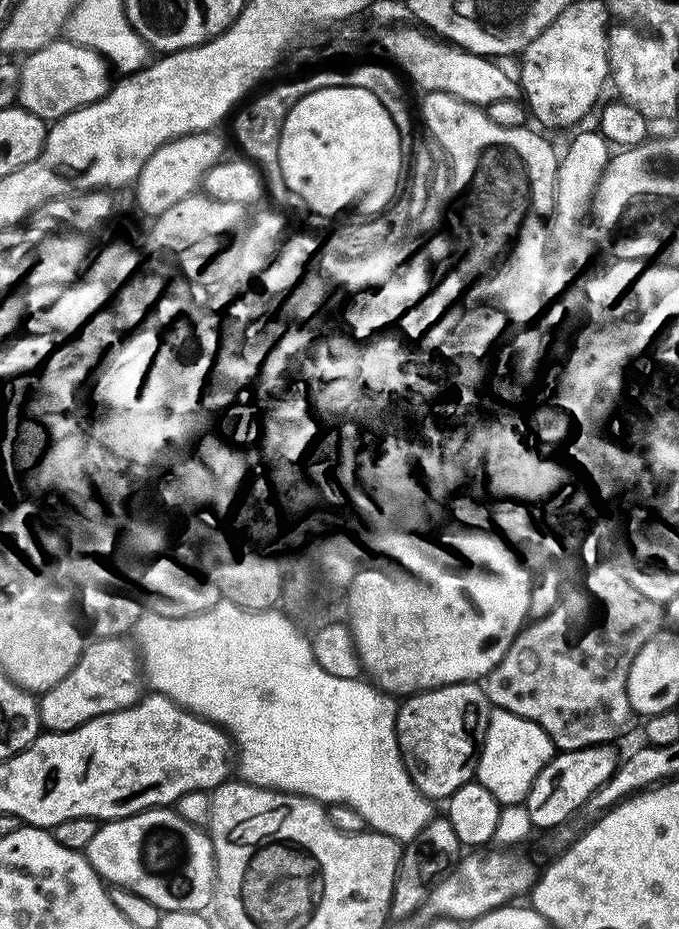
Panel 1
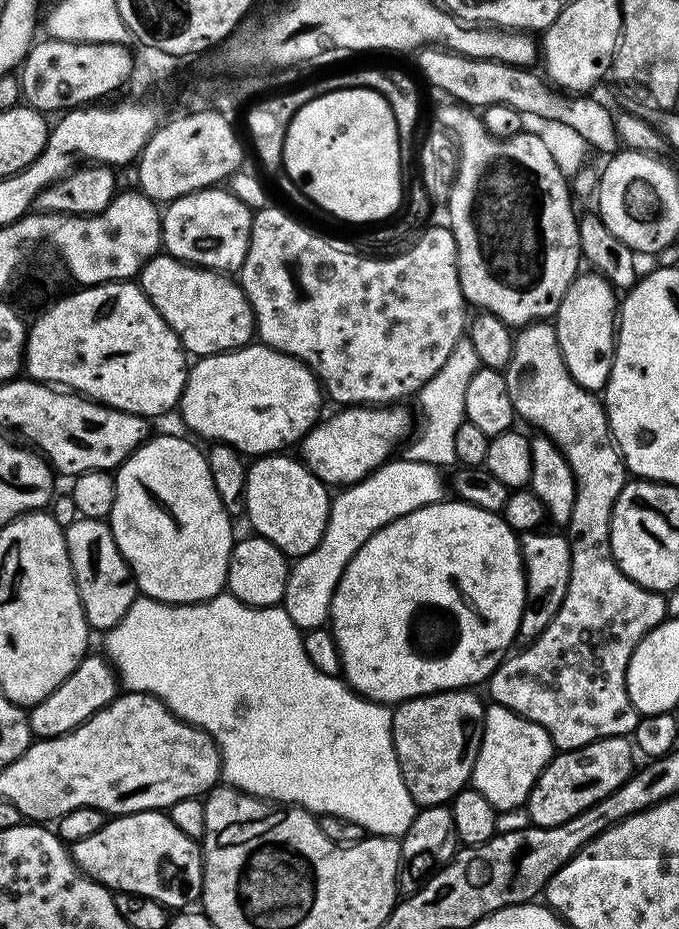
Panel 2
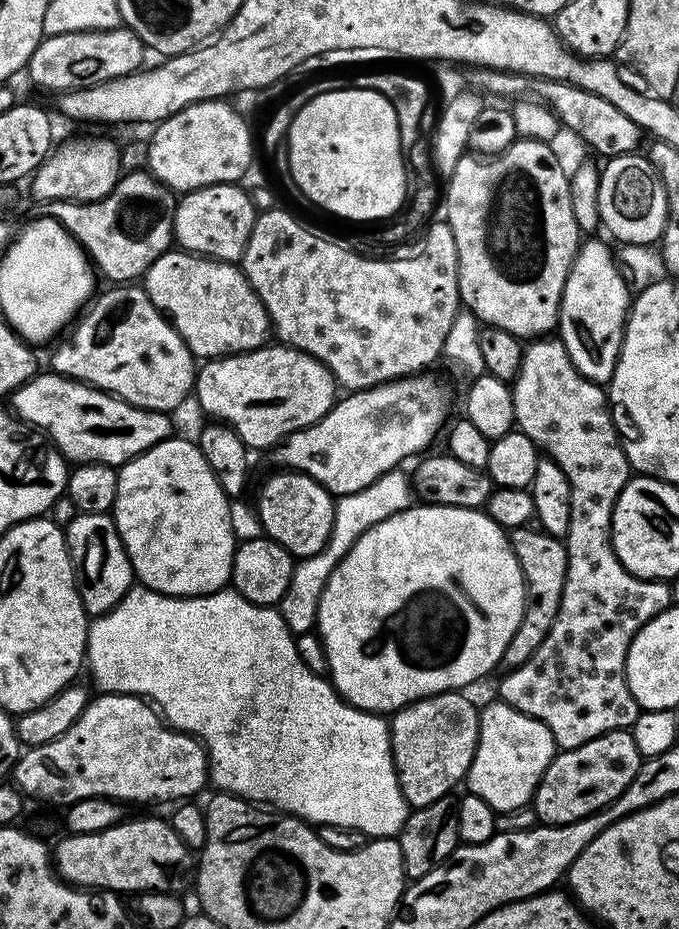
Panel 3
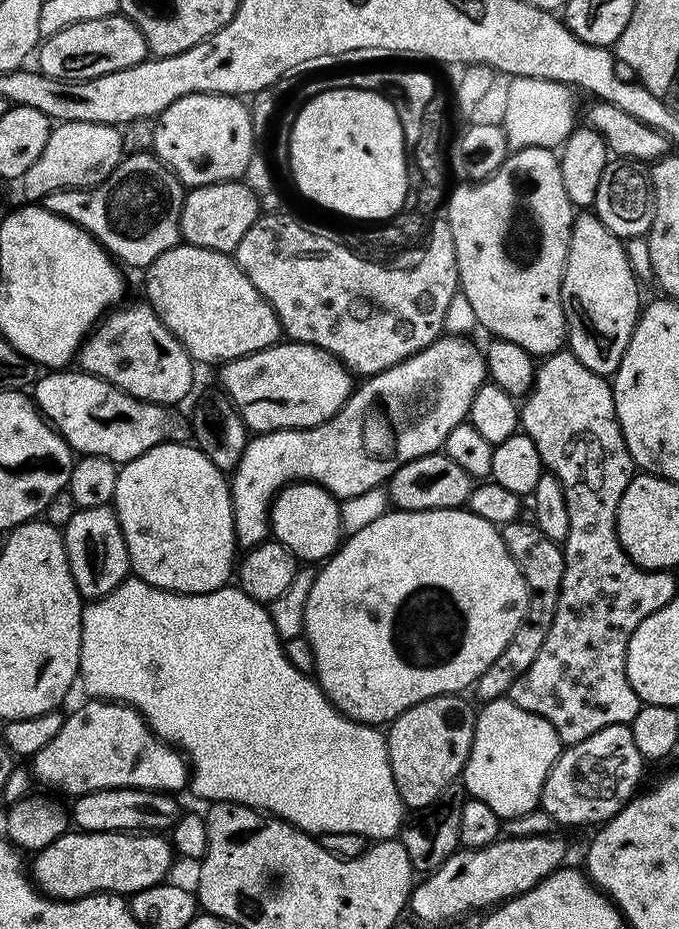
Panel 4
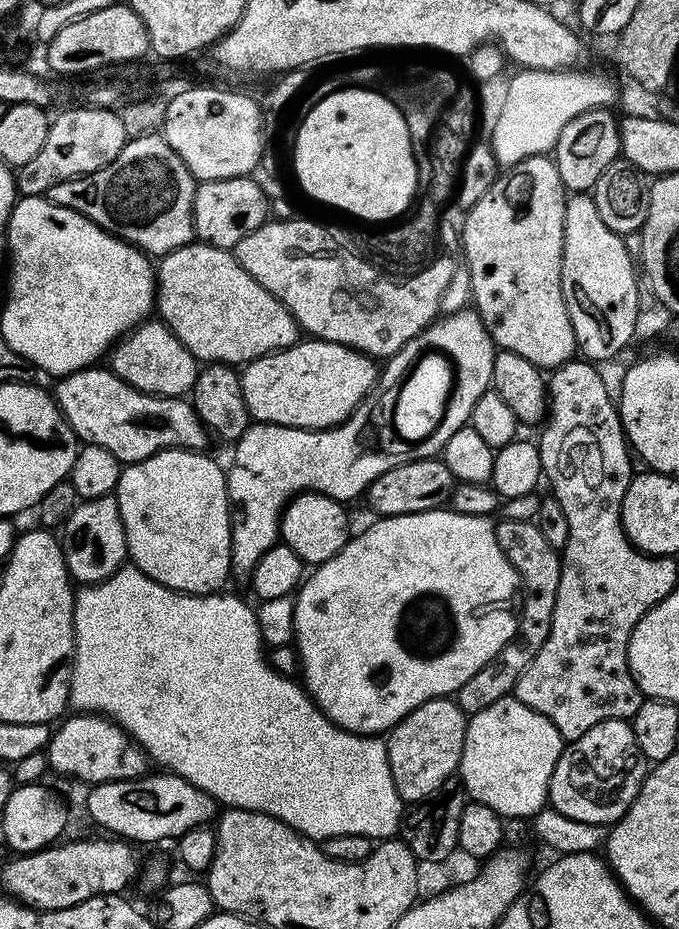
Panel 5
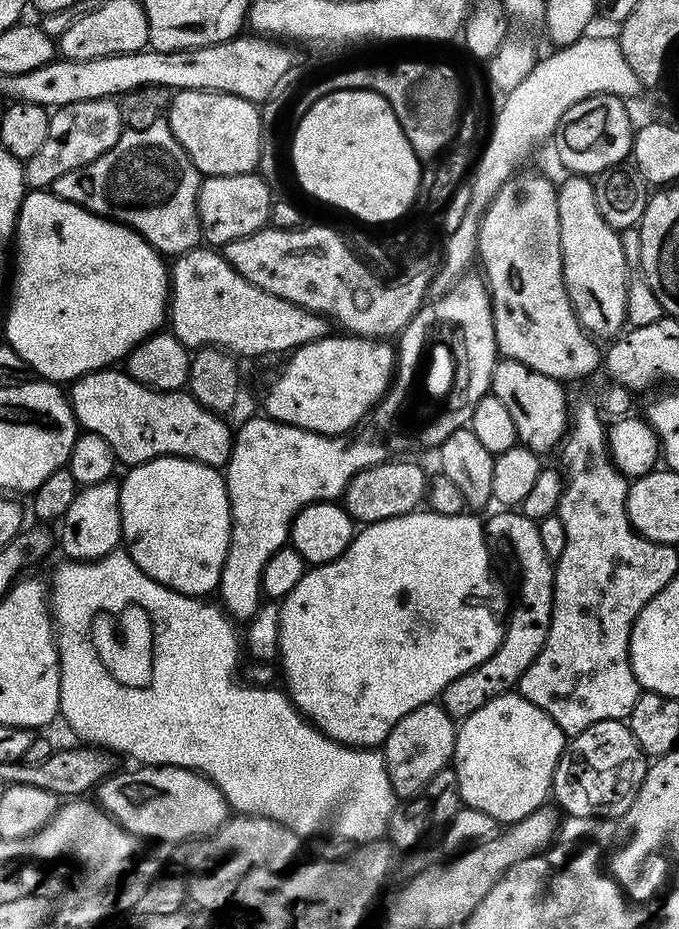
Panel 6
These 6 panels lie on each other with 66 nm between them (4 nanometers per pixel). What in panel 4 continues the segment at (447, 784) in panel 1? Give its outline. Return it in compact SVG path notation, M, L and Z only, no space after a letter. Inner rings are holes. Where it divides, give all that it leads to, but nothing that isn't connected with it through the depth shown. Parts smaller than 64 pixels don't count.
M460 694L435 696L406 710L398 719L387 725L388 761L394 778L394 786L400 795L400 803L405 809L433 807L437 803L436 799L455 780L457 783L458 777L463 773L464 764L468 760L474 742L474 726L476 725L476 712L463 700L464 698Z

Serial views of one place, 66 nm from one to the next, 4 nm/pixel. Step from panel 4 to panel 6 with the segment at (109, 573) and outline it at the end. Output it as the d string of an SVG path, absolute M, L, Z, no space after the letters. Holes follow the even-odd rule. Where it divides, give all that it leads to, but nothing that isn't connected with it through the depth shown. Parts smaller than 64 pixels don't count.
M115 479L103 480L101 484L95 484L89 488L80 488L77 491L74 502L70 502L70 510L66 510L66 514L59 521L58 527L60 527L60 540L58 536L58 544L61 544L64 547L64 552L69 561L72 562L95 562L103 558L104 556L110 555L110 553L117 551L121 547L122 537L124 531L122 530L122 522L120 521L120 486Z

